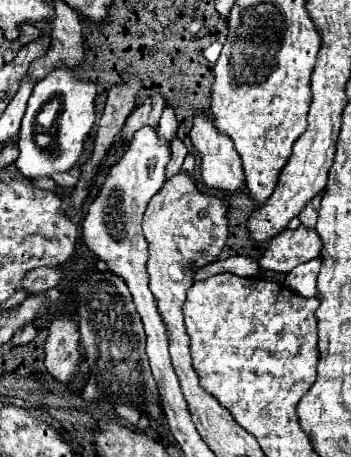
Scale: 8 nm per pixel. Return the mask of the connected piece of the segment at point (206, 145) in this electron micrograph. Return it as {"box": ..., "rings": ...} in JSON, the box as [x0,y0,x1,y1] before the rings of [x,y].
{"box":[190,112,244,194],"rings":[[[200,112],[194,118],[190,140],[192,140],[192,146],[196,148],[198,156],[202,158],[202,162],[200,162],[202,184],[206,188],[226,190],[228,194],[236,194],[242,188],[242,184],[244,184],[244,172],[242,172],[242,162],[238,158],[238,152],[234,150],[234,144],[230,142],[230,138],[226,138],[224,134],[218,134],[218,130],[214,130],[212,118],[206,116],[204,112]]]}

